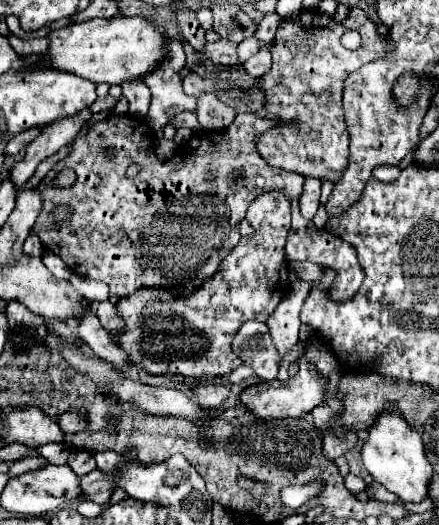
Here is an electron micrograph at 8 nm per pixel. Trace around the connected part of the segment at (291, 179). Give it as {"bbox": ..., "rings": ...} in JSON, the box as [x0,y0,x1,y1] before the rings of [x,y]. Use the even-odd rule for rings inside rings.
{"bbox":[32,103,362,301],"rings":[[[260,103],[252,105],[248,111],[240,111],[236,119],[222,131],[206,131],[206,135],[194,135],[190,141],[178,145],[172,159],[158,159],[154,151],[154,141],[148,139],[152,133],[148,123],[144,119],[134,119],[130,115],[112,115],[106,121],[94,123],[86,137],[76,139],[72,143],[72,151],[66,159],[58,161],[52,171],[40,181],[38,191],[44,203],[42,213],[36,219],[36,225],[32,233],[36,233],[44,245],[44,249],[56,253],[62,257],[62,261],[82,277],[104,281],[110,287],[110,293],[118,297],[132,295],[138,287],[166,287],[172,291],[192,291],[196,285],[202,285],[208,277],[212,277],[220,261],[236,247],[240,241],[238,225],[246,215],[246,209],[252,201],[252,197],[258,197],[266,191],[280,191],[286,195],[292,207],[292,227],[286,241],[286,259],[294,261],[312,261],[320,263],[324,267],[336,269],[338,275],[338,291],[334,295],[336,301],[348,299],[354,295],[362,283],[362,269],[356,259],[356,249],[342,237],[336,237],[332,233],[316,231],[312,221],[306,221],[300,215],[300,193],[304,185],[304,177],[300,173],[290,173],[284,169],[272,169],[268,167],[262,157],[258,155],[254,147],[254,137],[262,135],[264,131],[270,131],[272,127],[278,127],[274,119],[268,119],[264,115],[264,107]],[[70,161],[70,167],[76,171],[78,179],[74,187],[70,189],[54,189],[52,179],[54,175],[66,167]],[[128,165],[140,165],[140,171],[136,177],[128,179],[126,169]],[[232,171],[242,171],[242,179],[234,179]],[[206,173],[216,175],[216,181],[208,181]],[[58,205],[70,205],[74,207],[72,221],[66,221],[62,225],[54,225],[50,213]]]}

